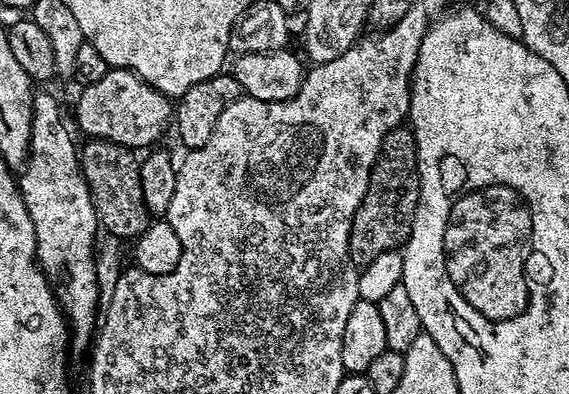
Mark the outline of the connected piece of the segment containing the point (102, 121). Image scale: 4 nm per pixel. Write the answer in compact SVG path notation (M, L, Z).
M109 67L101 81L85 84L79 90L81 92L76 100L75 127L80 127L85 132L85 137L109 140L133 150L148 150L167 128L169 131L173 123L173 101L162 95L157 88L151 88L144 79L128 68Z

